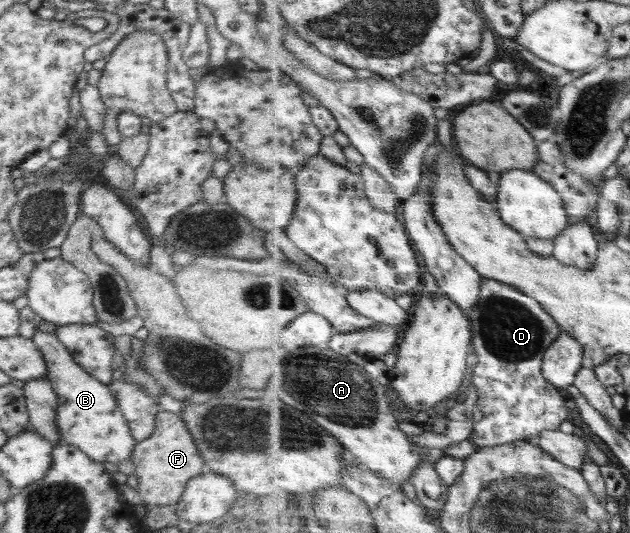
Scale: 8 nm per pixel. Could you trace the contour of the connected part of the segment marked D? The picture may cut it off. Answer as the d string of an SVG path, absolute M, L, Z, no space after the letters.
M485 278L481 298L478 305L468 311L474 331L475 352L479 362L474 368L473 384L478 389L477 414L484 415L475 424L475 430L470 439L455 443L446 449L446 455L466 461L479 449L496 447L517 441L535 441L544 430L556 431L564 421L568 421L570 409L566 405L566 396L560 389L548 382L543 373L543 363L547 351L561 338L563 329L554 319L551 312L546 311L538 299L515 285L501 282L497 279Z

